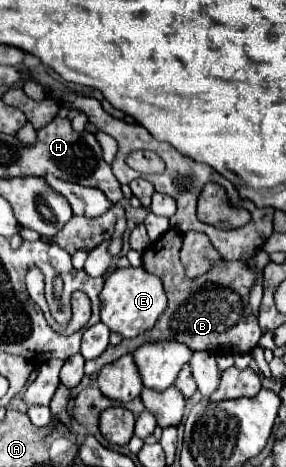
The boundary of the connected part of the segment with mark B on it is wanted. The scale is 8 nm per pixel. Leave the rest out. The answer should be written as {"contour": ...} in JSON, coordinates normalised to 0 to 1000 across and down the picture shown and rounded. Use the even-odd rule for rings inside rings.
{"contour":[[[608,486],[538,516],[497,546],[497,572],[552,589],[573,606],[573,623],[587,632],[587,662],[552,683],[545,700],[517,713],[483,717],[476,726],[434,726],[420,739],[378,739],[378,747],[322,773],[301,773],[301,803],[343,799],[364,782],[420,769],[434,756],[462,756],[476,743],[517,730],[629,730],[650,734],[671,752],[734,752],[748,760],[825,760],[874,756],[916,717],[902,687],[881,679],[867,657],[867,627],[895,602],[888,580],[860,559],[783,559],[748,567],[748,576],[678,602],[650,597],[643,572],[622,555],[636,529],[636,503],[608,495]]]}

